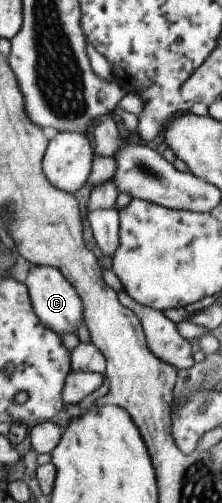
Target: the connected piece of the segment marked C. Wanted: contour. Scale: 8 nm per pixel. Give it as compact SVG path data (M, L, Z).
M30 265L23 283L27 287L28 297L35 316L46 327L53 329L58 336L76 330L75 326L82 322L81 301L73 287L56 268L47 265Z

